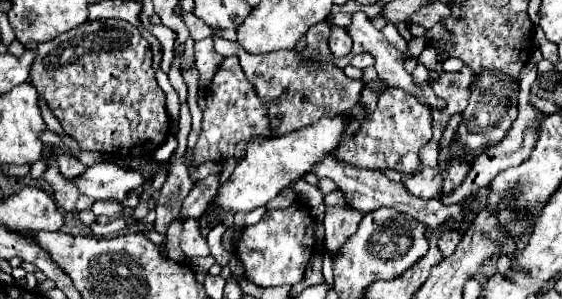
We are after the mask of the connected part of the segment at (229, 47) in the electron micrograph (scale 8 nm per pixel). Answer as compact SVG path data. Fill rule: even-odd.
M327 21L317 23L307 31L307 43L301 51L273 51L271 55L247 55L247 51L241 51L241 47L233 41L225 41L215 35L215 51L229 57L237 55L241 61L241 67L255 87L257 95L265 101L265 109L269 115L269 127L275 131L275 137L287 135L291 131L299 131L307 125L317 123L323 117L337 117L341 115L341 97L343 97L343 109L351 109L355 105L355 99L359 99L359 91L363 89L363 81L349 79L343 69L339 69L333 63L333 55L329 49L329 33L331 27Z

